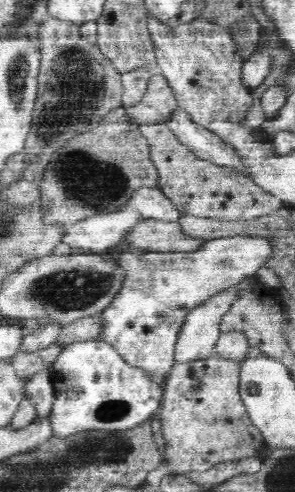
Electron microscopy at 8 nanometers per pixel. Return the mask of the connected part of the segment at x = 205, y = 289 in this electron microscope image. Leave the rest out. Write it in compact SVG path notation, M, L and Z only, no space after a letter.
M227 238L214 240L209 239L209 242L205 244L205 247L201 247L201 250L197 250L197 252L149 252L145 253L142 257L138 257L137 255L128 252L120 253L118 258L120 260L121 267L128 272L128 277L123 283L123 290L120 296L117 296L117 300L115 300L111 306L107 307L102 312L102 317L104 318L104 329L101 334L105 337L105 340L108 340L111 344L113 344L113 346L121 353L121 356L124 356L125 361L127 361L129 365L145 370L149 373L149 376L151 376L152 382L161 384L167 376L167 373L171 371L171 368L173 368L175 364L175 340L178 338L178 332L181 328L181 324L183 324L183 318L186 311L191 310L193 306L197 306L197 304L205 301L207 298L210 298L213 294L234 286L234 284L237 284L241 278L255 275L262 267L262 263L266 259L270 259L271 252L271 247L268 246L268 243L265 240L253 238Z

